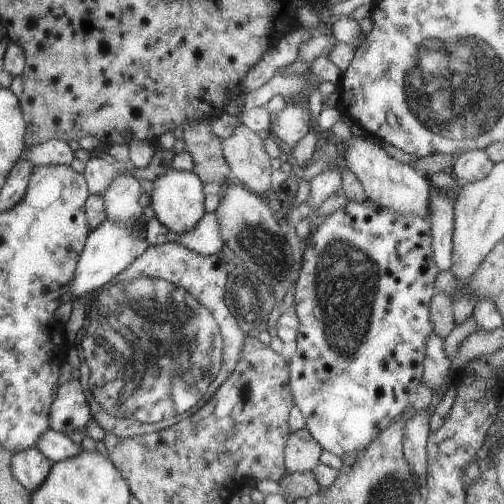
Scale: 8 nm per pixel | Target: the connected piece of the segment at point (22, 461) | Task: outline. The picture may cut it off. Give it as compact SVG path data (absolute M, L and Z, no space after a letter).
M29 447L16 452L11 464L13 464L11 468L17 482L21 482L21 486L25 486L25 490L32 493L43 484L53 462L41 454L37 447Z

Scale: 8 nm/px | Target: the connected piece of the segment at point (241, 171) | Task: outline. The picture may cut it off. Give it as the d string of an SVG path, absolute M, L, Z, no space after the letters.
M242 125L221 141L231 181L236 181L258 196L270 188L269 176L272 172L270 157L263 147L262 139L263 136Z

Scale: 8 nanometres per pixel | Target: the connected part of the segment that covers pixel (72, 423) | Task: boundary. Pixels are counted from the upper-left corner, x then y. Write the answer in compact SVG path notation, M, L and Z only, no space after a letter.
M69 378L58 386L48 414L49 429L70 434L82 430L91 418L84 390L78 379Z

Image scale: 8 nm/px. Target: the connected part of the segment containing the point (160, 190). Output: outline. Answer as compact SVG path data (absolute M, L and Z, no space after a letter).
M165 170L153 180L153 190L150 193L150 205L154 210L155 219L170 231L177 234L189 232L203 216L203 188L199 177L192 171Z

